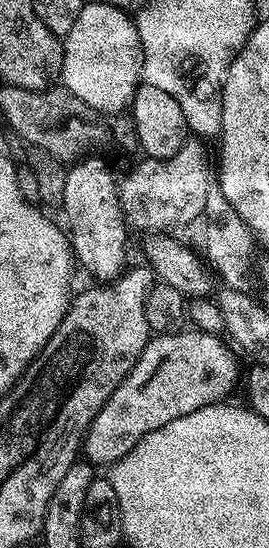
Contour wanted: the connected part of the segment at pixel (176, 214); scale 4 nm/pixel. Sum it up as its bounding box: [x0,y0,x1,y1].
[118,139,212,234]

